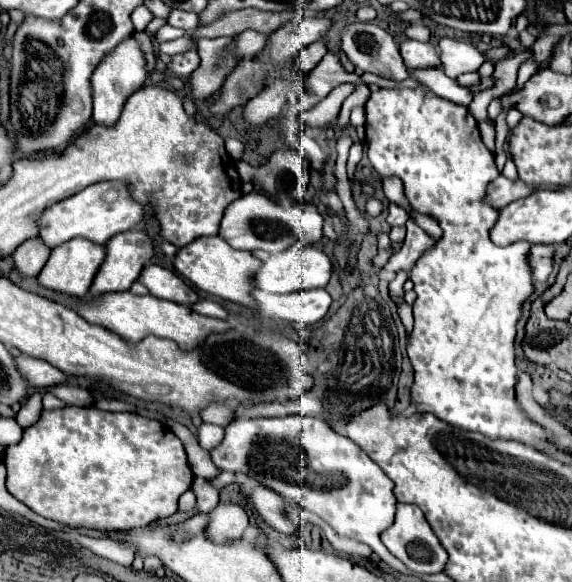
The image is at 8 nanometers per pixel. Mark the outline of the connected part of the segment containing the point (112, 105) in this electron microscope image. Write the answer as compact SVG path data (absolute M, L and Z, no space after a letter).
M129 37L127 41L123 41L119 47L115 47L113 53L109 53L93 71L91 77L91 87L93 87L93 123L95 125L103 125L103 127L113 127L119 119L119 113L123 109L123 103L127 101L127 97L137 91L143 81L145 81L147 73L145 73L145 61L143 61L143 53L139 49L139 43L135 41L135 37Z

